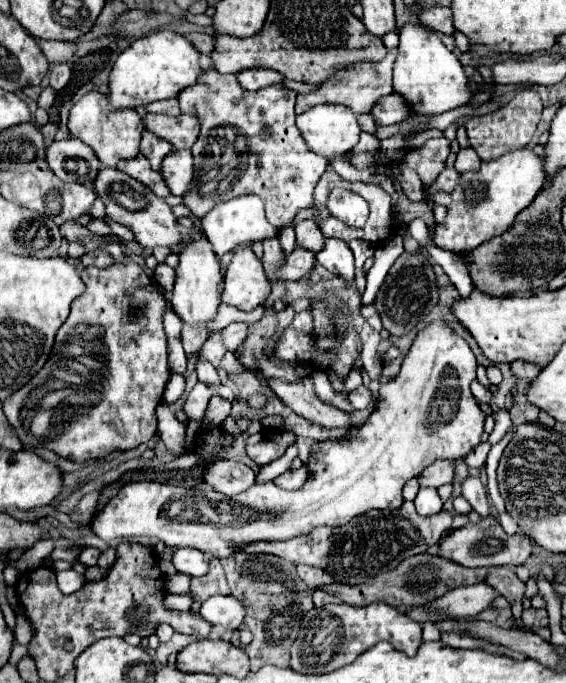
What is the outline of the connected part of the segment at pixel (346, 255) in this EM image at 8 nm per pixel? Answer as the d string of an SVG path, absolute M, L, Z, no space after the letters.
M325 238L323 250L317 254L317 262L331 272L337 272L347 284L353 282L353 252L349 244L339 238Z

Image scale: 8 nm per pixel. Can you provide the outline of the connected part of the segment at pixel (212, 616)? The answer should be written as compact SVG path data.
M211 596L201 606L201 616L213 626L235 630L245 618L245 604L235 596Z

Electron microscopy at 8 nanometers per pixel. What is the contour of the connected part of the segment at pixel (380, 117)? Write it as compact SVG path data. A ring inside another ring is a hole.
M393 94L393 96L383 96L381 100L377 100L371 108L371 116L375 120L377 126L389 126L389 124L399 124L401 120L405 120L411 114L409 106L403 102L401 96Z

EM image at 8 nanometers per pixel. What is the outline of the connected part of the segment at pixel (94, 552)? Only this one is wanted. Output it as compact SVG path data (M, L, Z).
M83 548L81 554L79 554L79 562L85 564L85 566L95 566L99 554L101 554L101 552L99 552L97 548Z

